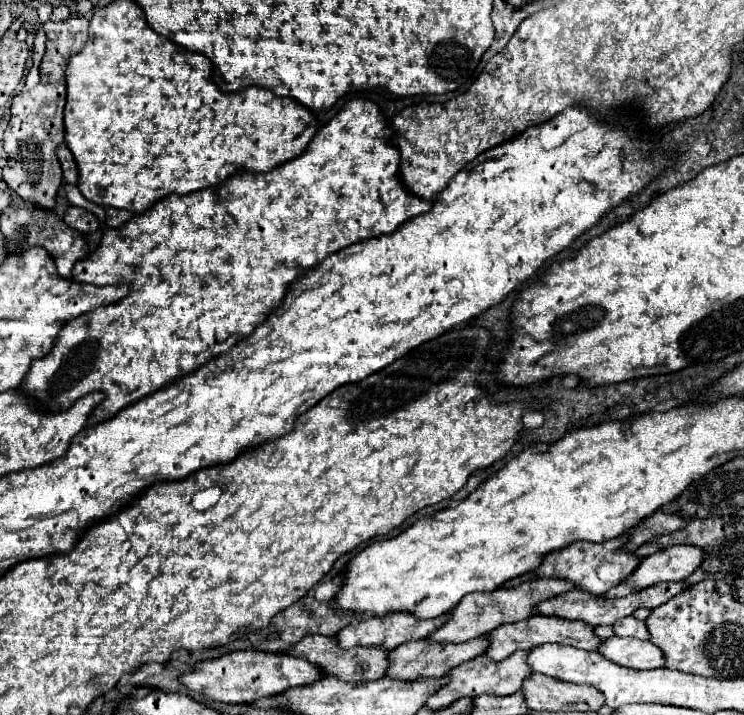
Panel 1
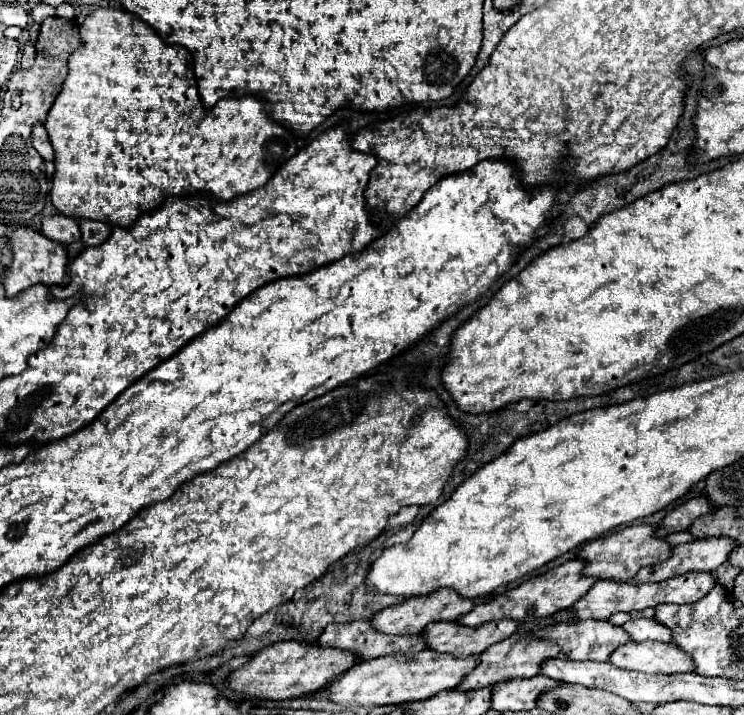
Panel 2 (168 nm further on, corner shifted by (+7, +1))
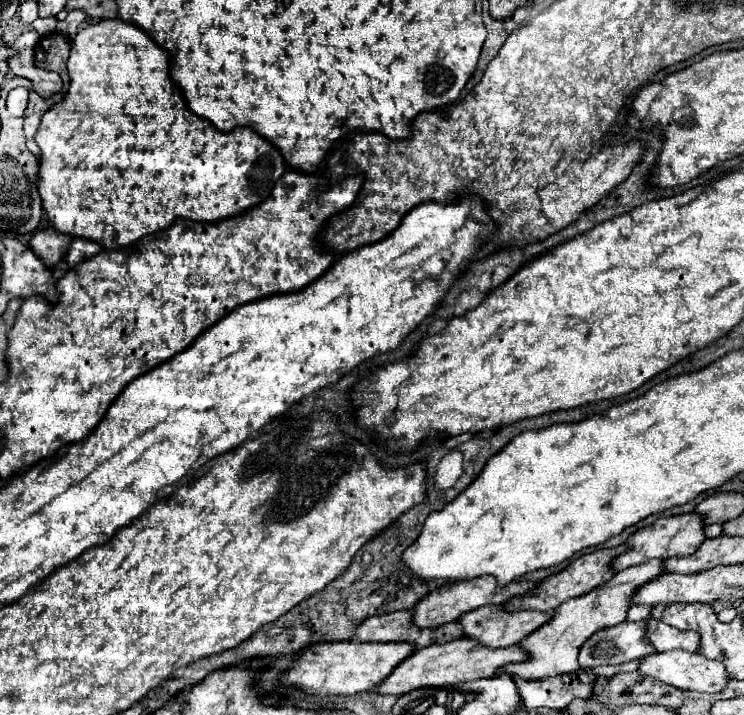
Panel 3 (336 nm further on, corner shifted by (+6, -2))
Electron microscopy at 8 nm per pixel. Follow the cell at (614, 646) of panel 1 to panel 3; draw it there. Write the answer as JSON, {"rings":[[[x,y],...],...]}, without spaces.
{"rings":[[[675,650],[675,652],[653,652],[651,656],[645,656],[639,660],[639,672],[645,676],[657,678],[669,686],[681,688],[681,690],[699,690],[699,692],[719,692],[727,684],[727,672],[723,664],[713,662],[703,658],[697,652],[687,652],[687,650]]]}

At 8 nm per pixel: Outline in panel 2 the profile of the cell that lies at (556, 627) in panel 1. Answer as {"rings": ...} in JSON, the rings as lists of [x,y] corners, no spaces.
{"rings":[[[586,619],[586,621],[574,621],[570,625],[552,625],[550,629],[540,629],[538,637],[550,637],[550,641],[558,643],[558,647],[574,661],[608,661],[614,649],[620,645],[632,643],[632,637],[618,625],[612,625],[610,621],[598,621],[598,619]]]}

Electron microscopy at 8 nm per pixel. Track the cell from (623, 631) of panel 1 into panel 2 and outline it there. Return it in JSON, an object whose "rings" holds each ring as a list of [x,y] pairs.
{"rings":[[[630,619],[622,627],[630,633],[630,637],[634,637],[634,641],[672,641],[672,631],[656,619]]]}

